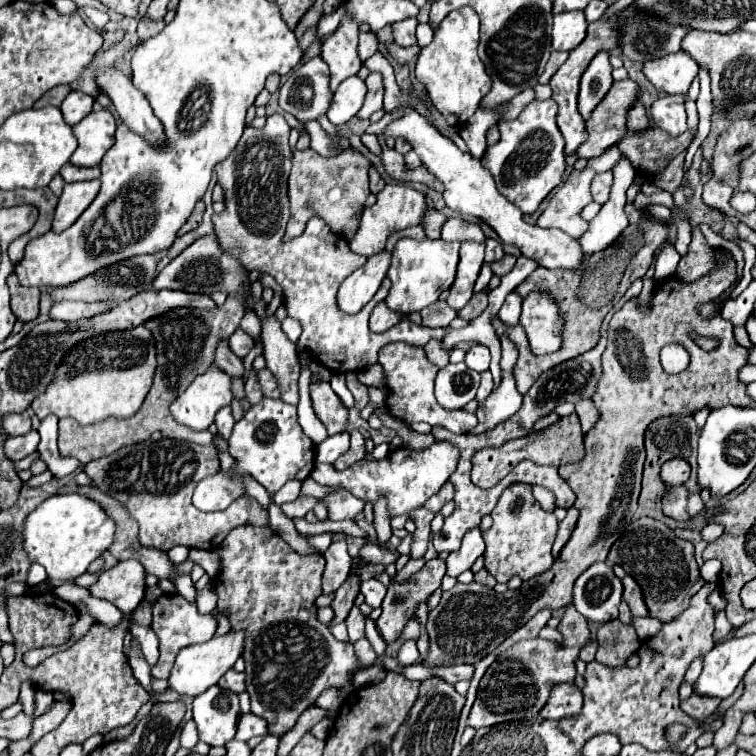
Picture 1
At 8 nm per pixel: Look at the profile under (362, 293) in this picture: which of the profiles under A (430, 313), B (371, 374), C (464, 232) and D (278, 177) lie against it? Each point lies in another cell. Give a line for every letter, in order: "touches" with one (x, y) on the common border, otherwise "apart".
A: apart
B: apart
C: apart
D: touches (344, 281)

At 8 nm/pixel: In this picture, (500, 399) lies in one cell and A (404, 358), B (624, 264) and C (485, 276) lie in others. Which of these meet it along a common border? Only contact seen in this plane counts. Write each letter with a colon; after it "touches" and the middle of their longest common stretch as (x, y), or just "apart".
A: touches (476, 424)
B: touches (515, 362)
C: apart

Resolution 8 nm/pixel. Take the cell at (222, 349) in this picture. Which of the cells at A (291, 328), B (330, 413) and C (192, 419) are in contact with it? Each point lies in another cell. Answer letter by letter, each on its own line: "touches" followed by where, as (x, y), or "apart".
A: apart
B: apart
C: touches (222, 370)

